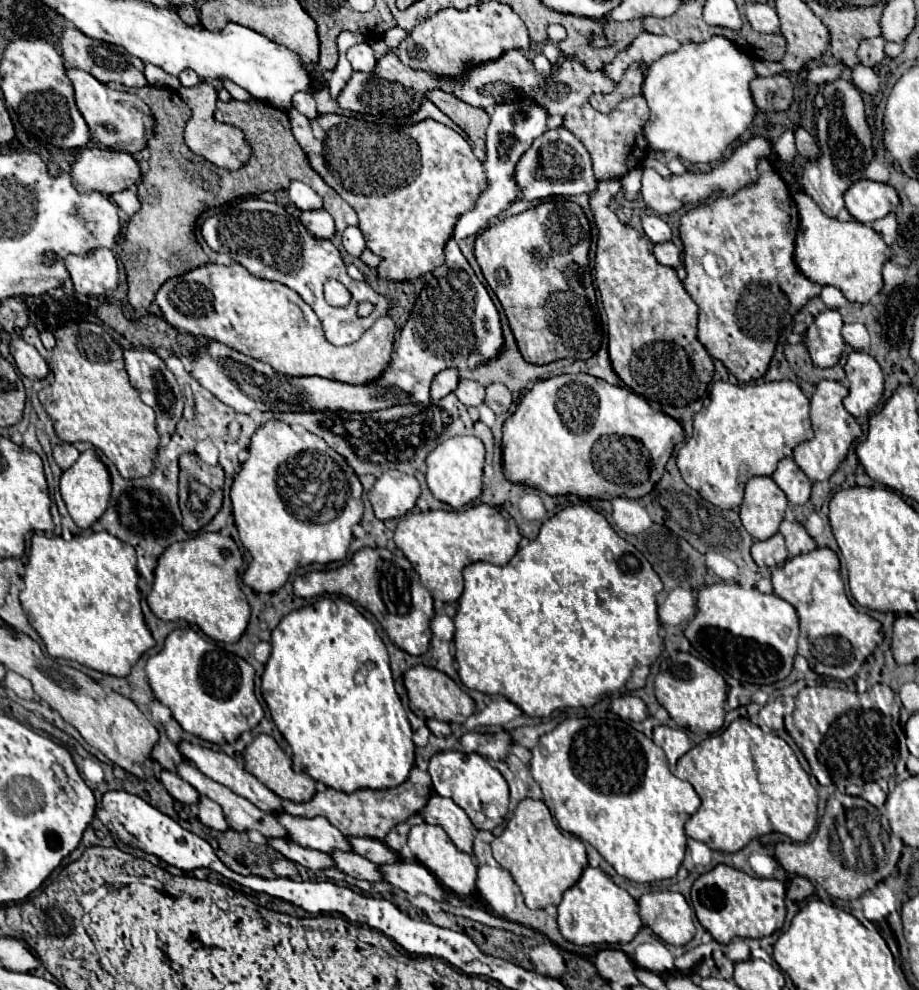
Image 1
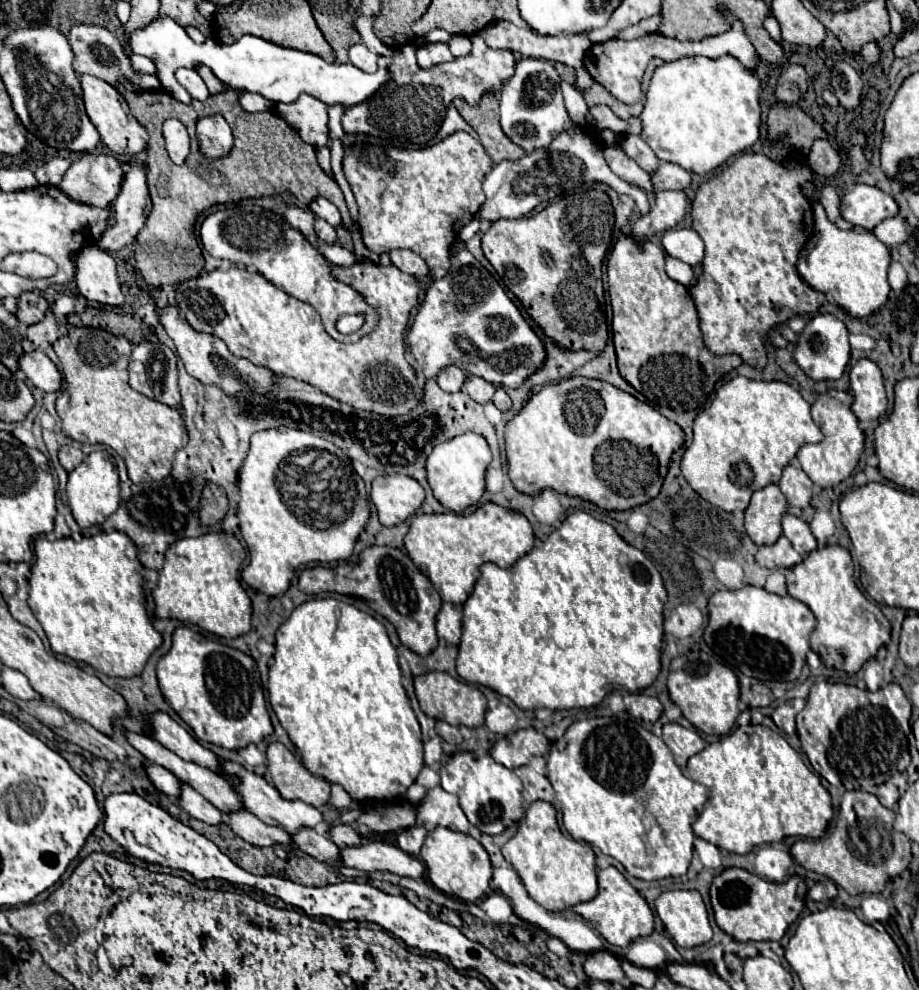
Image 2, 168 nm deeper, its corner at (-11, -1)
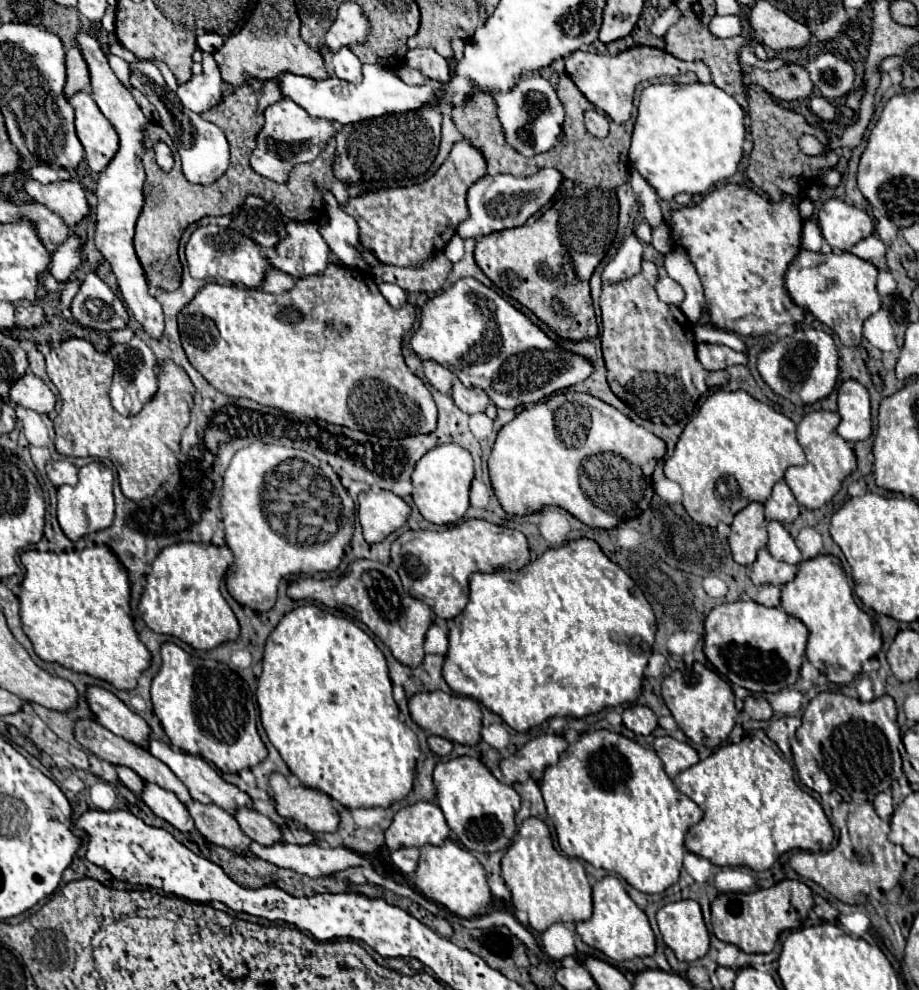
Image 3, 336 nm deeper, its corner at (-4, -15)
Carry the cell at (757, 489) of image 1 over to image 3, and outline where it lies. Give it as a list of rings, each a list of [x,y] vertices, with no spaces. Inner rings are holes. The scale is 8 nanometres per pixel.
[[[751,502],[739,510],[731,524],[729,548],[737,564],[751,566],[761,548],[767,546],[767,520],[763,516],[763,504]]]

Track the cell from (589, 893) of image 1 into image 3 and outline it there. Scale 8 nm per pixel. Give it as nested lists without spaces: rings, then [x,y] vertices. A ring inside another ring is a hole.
[[[605,876],[593,886],[593,916],[591,920],[577,924],[577,934],[587,946],[601,950],[611,960],[633,960],[655,954],[655,934],[645,912],[637,908],[615,876]]]

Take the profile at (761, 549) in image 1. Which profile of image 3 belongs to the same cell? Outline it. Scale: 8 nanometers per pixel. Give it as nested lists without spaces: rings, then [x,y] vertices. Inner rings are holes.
[[[767,548],[757,552],[757,560],[751,568],[751,580],[755,586],[759,584],[775,584],[775,586],[783,586],[787,582],[791,582],[797,574],[797,566],[775,560]]]

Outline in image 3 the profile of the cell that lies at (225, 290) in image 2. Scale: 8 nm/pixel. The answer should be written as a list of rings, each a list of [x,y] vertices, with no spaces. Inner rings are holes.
[[[329,264],[325,268],[325,274],[321,276],[309,276],[309,278],[301,278],[297,280],[297,284],[283,294],[267,294],[261,292],[257,288],[237,288],[237,286],[227,286],[227,284],[207,284],[177,316],[179,322],[179,334],[181,334],[181,344],[183,350],[187,354],[187,358],[191,360],[191,364],[201,372],[201,376],[219,392],[227,394],[227,396],[235,396],[235,398],[249,398],[257,404],[263,406],[273,406],[279,408],[283,412],[291,412],[291,414],[301,414],[307,418],[319,418],[331,424],[339,424],[339,426],[347,426],[353,430],[361,430],[367,434],[375,434],[383,438],[403,438],[403,436],[417,436],[417,434],[431,434],[437,426],[437,406],[431,398],[431,392],[427,390],[427,386],[423,384],[421,378],[417,378],[405,364],[403,360],[403,352],[401,352],[401,344],[405,334],[413,328],[415,322],[415,306],[411,306],[409,302],[395,310],[387,304],[387,300],[383,298],[383,294],[379,292],[375,280],[371,274],[367,272],[359,272],[341,264]]]

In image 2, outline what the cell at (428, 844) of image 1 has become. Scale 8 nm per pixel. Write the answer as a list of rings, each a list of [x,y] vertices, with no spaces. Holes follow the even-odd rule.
[[[438,826],[436,830],[428,832],[420,858],[426,864],[428,880],[448,896],[456,896],[464,902],[476,902],[482,900],[490,890],[490,878],[492,878],[490,858],[484,846],[468,834],[452,832],[448,828]]]

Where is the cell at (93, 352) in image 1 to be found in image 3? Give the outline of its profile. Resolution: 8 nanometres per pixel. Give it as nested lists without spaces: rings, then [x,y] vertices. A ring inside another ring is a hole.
[[[69,338],[65,340],[59,350],[57,350],[57,360],[53,360],[53,354],[47,360],[47,376],[51,382],[57,386],[59,396],[61,396],[61,412],[55,418],[55,446],[59,454],[77,458],[77,456],[93,456],[93,458],[107,458],[113,462],[121,490],[129,500],[143,500],[145,496],[153,496],[159,486],[171,476],[171,472],[177,468],[177,454],[181,434],[187,428],[191,420],[191,410],[189,404],[195,394],[195,386],[191,384],[189,376],[181,366],[177,366],[173,360],[165,360],[157,364],[157,376],[161,378],[161,392],[157,392],[141,410],[137,416],[121,416],[119,412],[113,410],[111,400],[109,400],[109,386],[113,380],[113,370],[115,362],[109,354],[97,352],[89,342],[79,340],[79,338]]]

